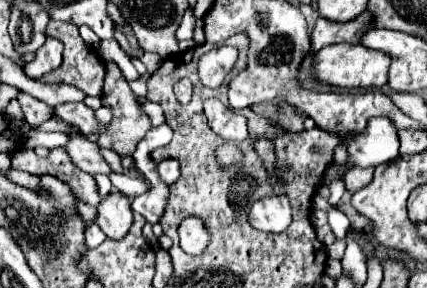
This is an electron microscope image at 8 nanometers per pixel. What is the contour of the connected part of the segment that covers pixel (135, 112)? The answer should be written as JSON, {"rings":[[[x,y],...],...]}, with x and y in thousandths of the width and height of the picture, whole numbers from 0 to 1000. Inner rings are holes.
{"rings":[[[258,212],[248,219],[248,267],[244,267],[244,316],[239,316],[239,358],[258,365],[267,378],[267,413],[246,441],[246,455],[230,483],[234,514],[253,514],[272,528],[276,538],[309,538],[314,510],[323,497],[323,483],[333,483],[333,469],[342,469],[342,455],[356,441],[351,413],[342,406],[342,392],[328,378],[319,330],[309,323],[309,309],[300,302],[300,281],[290,274],[290,260],[281,253],[281,240]]]}

